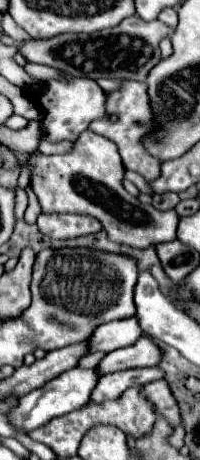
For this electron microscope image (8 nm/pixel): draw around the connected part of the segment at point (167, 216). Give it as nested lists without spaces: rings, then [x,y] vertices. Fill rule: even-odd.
[[[89,129],[74,142],[71,152],[41,156],[33,154],[25,168],[31,166],[31,188],[37,194],[43,212],[73,212],[97,218],[109,238],[131,248],[149,248],[175,240],[179,216],[175,210],[157,210],[141,204],[123,188],[123,160],[109,138],[97,136]]]

